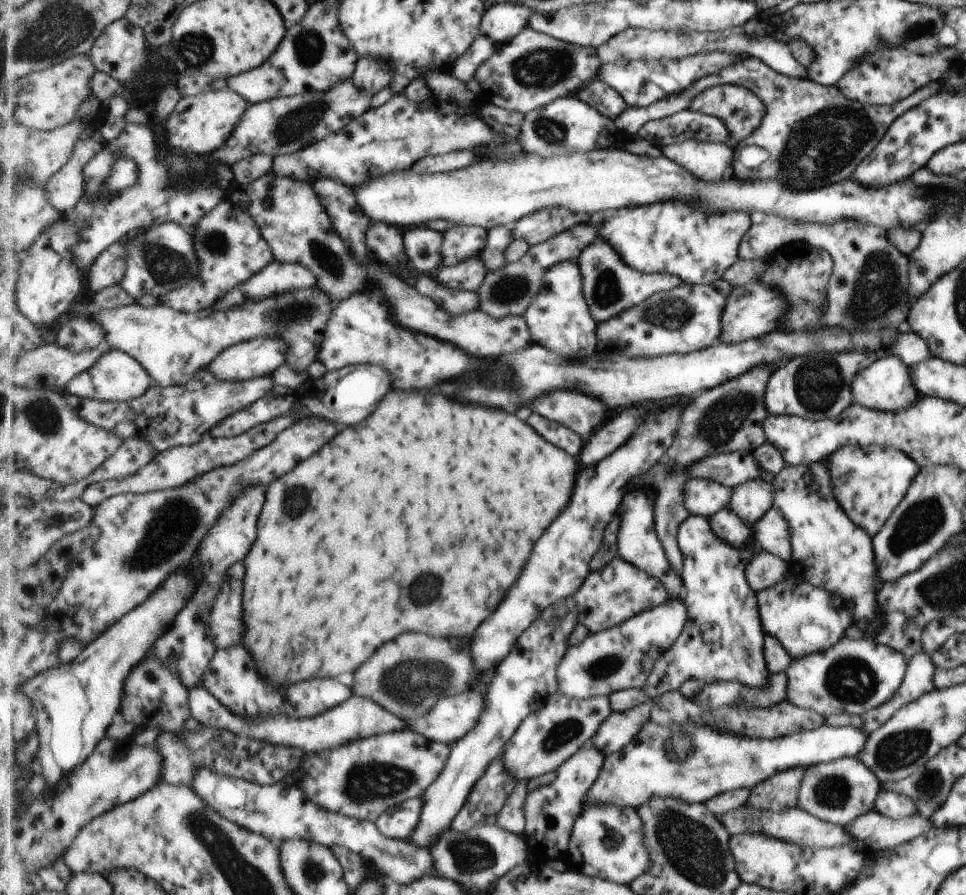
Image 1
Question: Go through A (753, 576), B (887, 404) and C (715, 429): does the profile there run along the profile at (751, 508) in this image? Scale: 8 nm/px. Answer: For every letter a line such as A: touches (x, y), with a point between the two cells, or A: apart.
A: apart
B: apart
C: apart

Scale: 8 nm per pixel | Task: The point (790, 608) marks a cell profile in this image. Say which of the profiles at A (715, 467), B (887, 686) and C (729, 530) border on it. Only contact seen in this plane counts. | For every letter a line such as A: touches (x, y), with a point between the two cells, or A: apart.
A: apart
B: touches (818, 651)
C: apart

